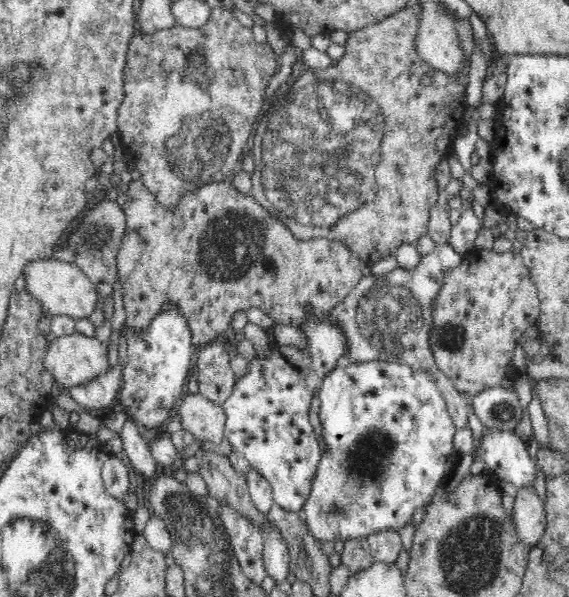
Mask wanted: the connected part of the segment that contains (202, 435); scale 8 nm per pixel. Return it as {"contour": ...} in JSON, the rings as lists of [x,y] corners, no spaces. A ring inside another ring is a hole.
{"contour":[[[188,393],[179,401],[180,408],[175,413],[181,416],[182,428],[190,431],[198,441],[207,440],[218,445],[225,436],[226,413],[223,405],[218,405],[200,393]]]}

